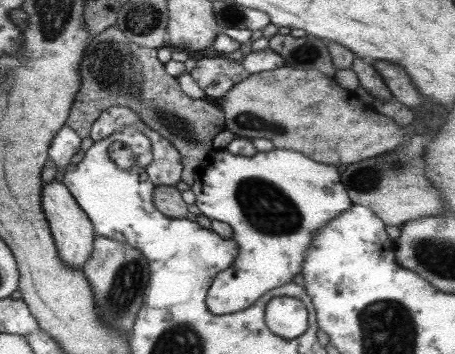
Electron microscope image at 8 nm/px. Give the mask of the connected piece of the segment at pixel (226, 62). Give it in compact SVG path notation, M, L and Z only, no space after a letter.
M203 57L195 62L188 74L205 96L220 98L233 84L244 80L249 72L234 60Z

